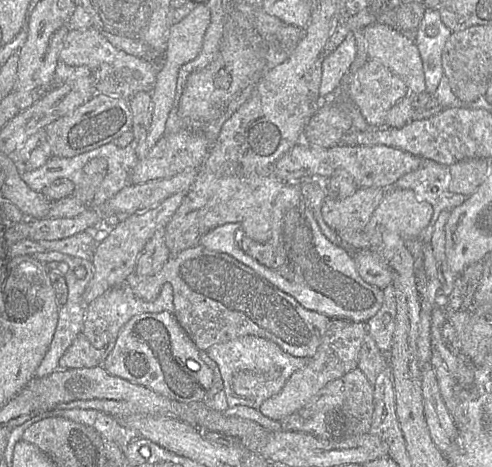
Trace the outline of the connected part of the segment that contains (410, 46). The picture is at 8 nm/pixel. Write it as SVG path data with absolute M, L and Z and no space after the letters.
M379 22L363 28L363 33L369 59L379 61L403 79L409 93L426 91L421 56L412 37Z

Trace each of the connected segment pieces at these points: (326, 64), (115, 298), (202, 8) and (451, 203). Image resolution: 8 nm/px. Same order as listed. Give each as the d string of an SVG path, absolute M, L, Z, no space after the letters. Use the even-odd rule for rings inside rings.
M349 32L344 40L323 60L320 80L320 96L332 94L340 84L356 56L354 32Z
M170 283L163 284L158 296L153 301L144 301L136 297L126 285L121 285L107 291L87 306L82 333L93 347L100 350L103 362L115 346L120 330L132 317L143 313L164 311L170 313L174 311L173 287Z
M205 4L196 6L180 22L172 25L169 30L167 47L164 56L159 61L159 69L155 86L151 90L153 102L152 123L146 138L143 141L136 141L135 150L138 161L145 158L151 148L166 133L165 127L168 115L175 104L175 89L179 68L185 63L193 60L199 53L205 31L210 22L210 10Z
M422 159L418 169L400 177L393 187L412 190L415 196L432 206L433 214L429 225L437 221L444 210L452 210L461 205L466 196L450 190L449 167L431 159Z

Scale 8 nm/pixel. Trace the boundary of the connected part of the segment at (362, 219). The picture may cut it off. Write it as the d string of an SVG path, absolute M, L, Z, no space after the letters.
M358 187L354 194L344 199L326 197L322 205L324 221L336 232L341 230L364 230L373 212L381 202L385 189L379 187Z

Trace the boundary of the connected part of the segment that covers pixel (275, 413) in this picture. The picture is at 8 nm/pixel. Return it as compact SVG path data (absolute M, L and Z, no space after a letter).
M331 319L315 355L308 364L295 371L282 390L265 400L258 410L265 416L280 421L302 409L324 386L358 367L361 347L367 333L369 331L366 322Z

